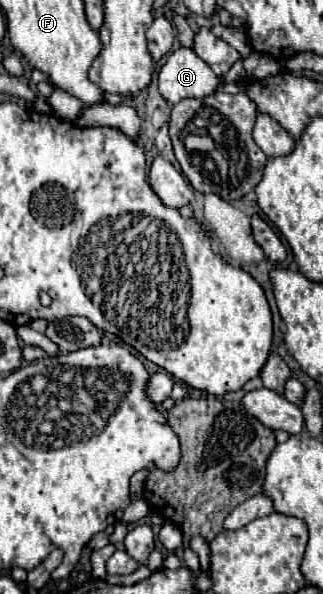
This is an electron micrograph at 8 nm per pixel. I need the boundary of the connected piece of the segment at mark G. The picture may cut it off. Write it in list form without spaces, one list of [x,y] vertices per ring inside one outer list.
[[[181,46],[159,70],[159,92],[171,104],[183,98],[205,98],[213,94],[219,84],[225,84],[223,76],[217,76],[193,48]]]

